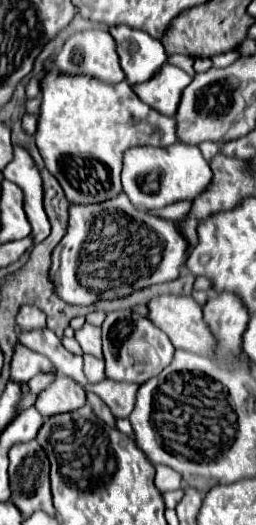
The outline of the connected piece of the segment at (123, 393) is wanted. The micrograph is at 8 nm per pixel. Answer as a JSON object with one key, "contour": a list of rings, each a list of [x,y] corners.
{"contour":[[[104,379],[96,385],[86,385],[84,389],[94,391],[110,407],[110,411],[116,419],[120,419],[120,417],[126,419],[130,415],[130,411],[134,409],[138,385],[134,385],[134,383],[116,383],[116,381]]]}

